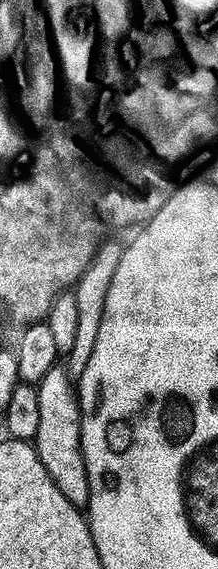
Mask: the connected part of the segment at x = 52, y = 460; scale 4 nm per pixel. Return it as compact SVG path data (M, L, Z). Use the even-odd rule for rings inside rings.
M62 366L54 367L37 385L37 390L40 398L40 430L36 447L40 462L44 462L48 474L52 474L52 478L63 490L70 490L78 480L78 472L80 476L84 468L80 396L75 381L71 380L69 371Z

